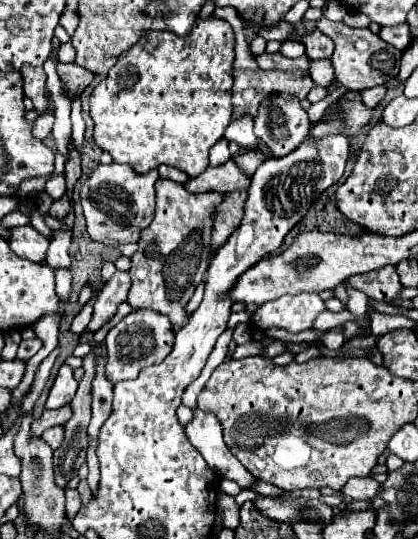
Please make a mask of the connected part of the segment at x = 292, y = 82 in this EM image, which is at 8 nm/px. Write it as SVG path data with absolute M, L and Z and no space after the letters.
M233 70L233 118L239 114L253 114L265 94L281 92L293 94L299 100L307 96L313 86L313 80L301 72L283 72L283 70Z

